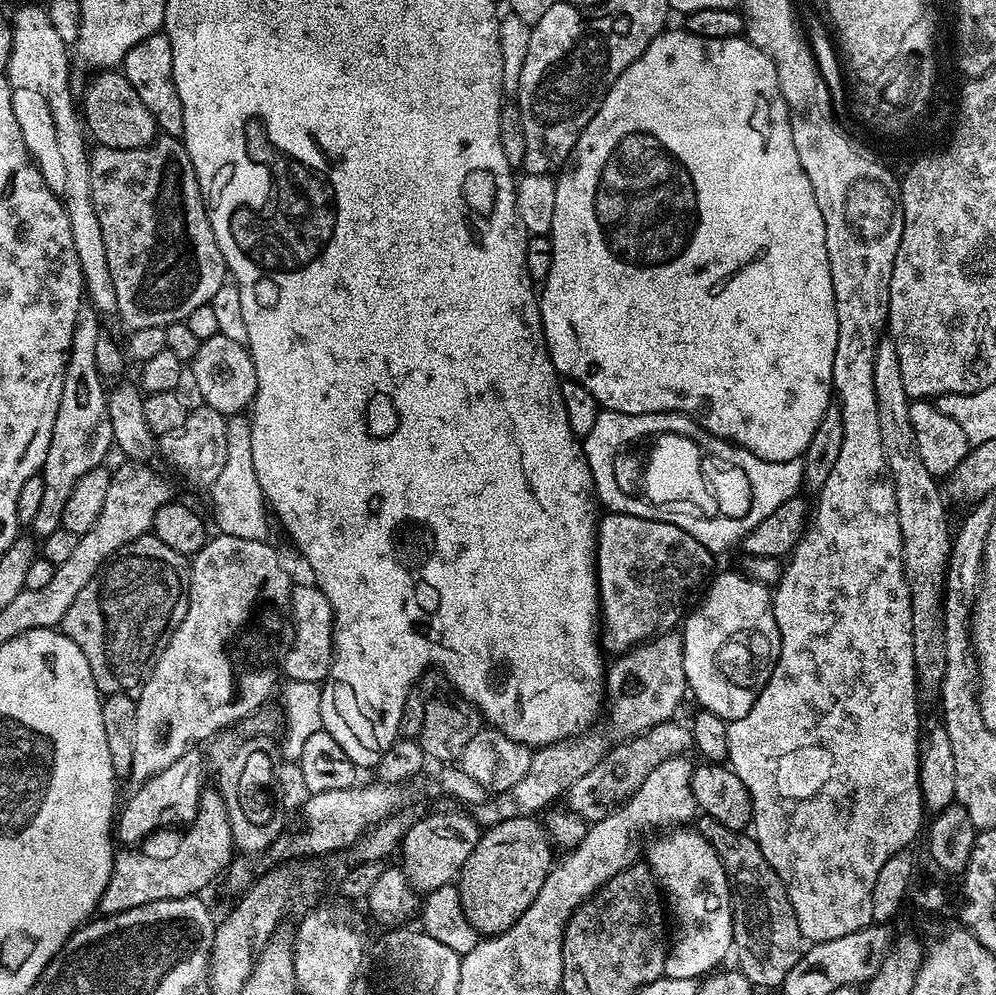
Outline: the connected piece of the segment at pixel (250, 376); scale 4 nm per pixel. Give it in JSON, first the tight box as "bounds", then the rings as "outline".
{"bounds":[190,334,256,418],"outline":[[[219,334],[201,340],[200,349],[190,361],[190,380],[196,383],[196,392],[207,407],[218,410],[225,418],[241,415],[256,397],[256,367],[247,347],[234,338]]]}

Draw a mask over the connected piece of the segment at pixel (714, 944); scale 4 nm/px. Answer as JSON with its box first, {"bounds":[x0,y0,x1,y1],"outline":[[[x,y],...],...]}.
{"bounds":[646,830,733,978],"outline":[[[672,830],[661,840],[647,845],[646,863],[652,870],[661,889],[666,893],[666,904],[676,916],[680,916],[680,925],[676,928],[676,937],[670,940],[670,955],[666,958],[665,975],[672,978],[703,978],[709,972],[719,969],[720,964],[733,951],[732,947],[732,887],[728,884],[729,869],[725,861],[718,858],[714,846],[695,830]]]}

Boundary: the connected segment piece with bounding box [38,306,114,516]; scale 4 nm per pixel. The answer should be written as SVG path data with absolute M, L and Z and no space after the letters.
M80 307L62 382L62 402L58 402L58 418L54 418L54 434L50 438L50 450L46 450L46 462L42 469L44 485L38 512L48 512L48 516L62 514L70 498L70 490L74 490L74 482L78 482L82 474L101 467L108 451L114 448L106 382L98 374L98 358L94 354L96 344L102 339L100 323L102 320L95 308Z

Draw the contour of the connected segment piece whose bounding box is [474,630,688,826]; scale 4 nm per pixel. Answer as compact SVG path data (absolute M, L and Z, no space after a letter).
M679 631L661 632L613 660L616 661L607 665L606 679L603 681L606 708L607 711L608 708L612 711L612 717L608 720L608 732L589 730L568 740L554 740L535 749L530 770L526 770L526 778L522 778L522 782L514 782L508 792L499 793L495 798L489 798L484 804L474 808L477 824L491 826L515 816L535 817L543 813L554 802L551 800L558 796L563 797L568 787L582 778L582 774L590 774L590 770L594 770L594 766L602 762L614 742L631 740L647 728L658 726L677 715L675 712L679 710L684 696L686 700L688 692L684 637Z

